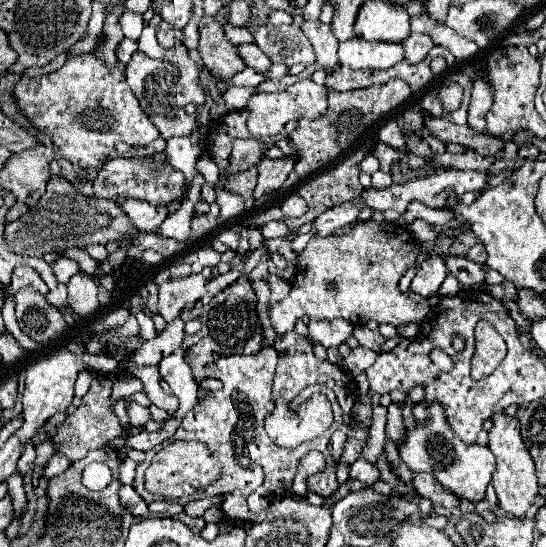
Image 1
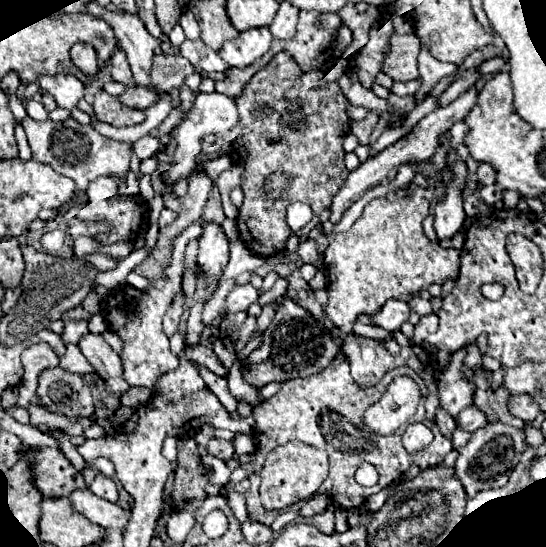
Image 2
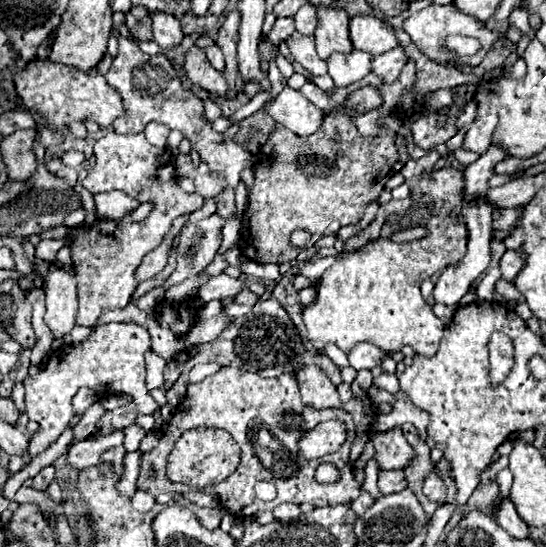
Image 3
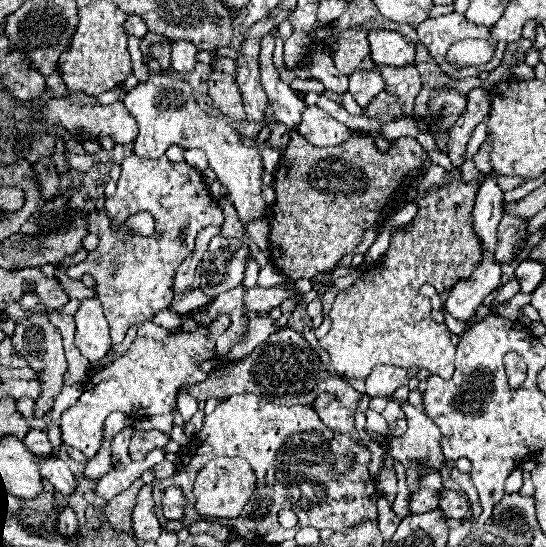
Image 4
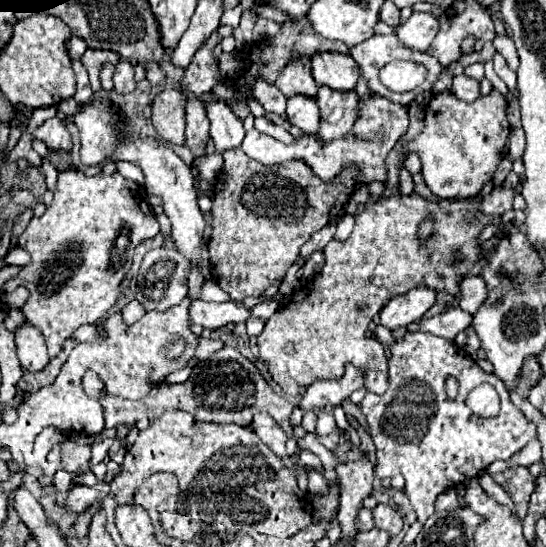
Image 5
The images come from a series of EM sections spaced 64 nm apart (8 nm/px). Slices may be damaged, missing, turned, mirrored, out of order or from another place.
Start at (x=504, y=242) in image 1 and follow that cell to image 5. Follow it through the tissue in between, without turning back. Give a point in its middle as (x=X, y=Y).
(x=510, y=325)

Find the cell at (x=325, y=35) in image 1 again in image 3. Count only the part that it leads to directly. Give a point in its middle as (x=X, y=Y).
(x=302, y=48)

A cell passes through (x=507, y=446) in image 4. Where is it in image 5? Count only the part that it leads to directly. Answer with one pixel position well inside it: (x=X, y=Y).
(x=437, y=444)

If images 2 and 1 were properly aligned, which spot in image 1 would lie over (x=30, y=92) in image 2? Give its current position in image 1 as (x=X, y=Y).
(x=151, y=26)

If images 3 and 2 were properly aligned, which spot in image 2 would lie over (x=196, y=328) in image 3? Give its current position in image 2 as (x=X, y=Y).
(x=242, y=339)

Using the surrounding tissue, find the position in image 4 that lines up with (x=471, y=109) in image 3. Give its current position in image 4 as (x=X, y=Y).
(x=491, y=113)

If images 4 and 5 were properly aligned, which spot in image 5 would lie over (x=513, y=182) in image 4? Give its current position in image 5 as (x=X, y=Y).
(x=451, y=202)

